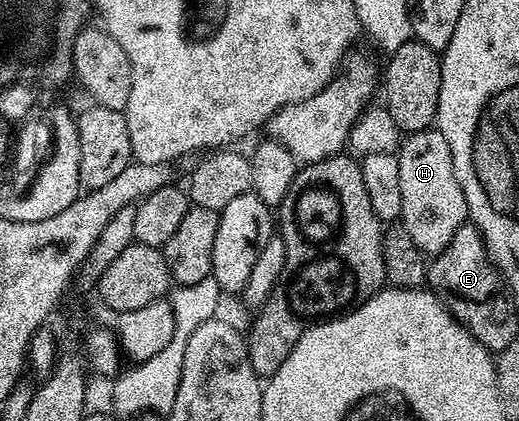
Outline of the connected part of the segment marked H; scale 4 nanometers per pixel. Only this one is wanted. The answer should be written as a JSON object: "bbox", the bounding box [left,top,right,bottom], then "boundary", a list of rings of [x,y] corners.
{"bbox":[396,127,470,255],"boundary":[[[431,127],[409,134],[396,154],[400,163],[400,199],[402,216],[400,224],[412,235],[412,243],[427,255],[437,255],[452,243],[452,235],[467,224],[470,212],[464,191],[452,167],[452,151],[448,139]]]}

